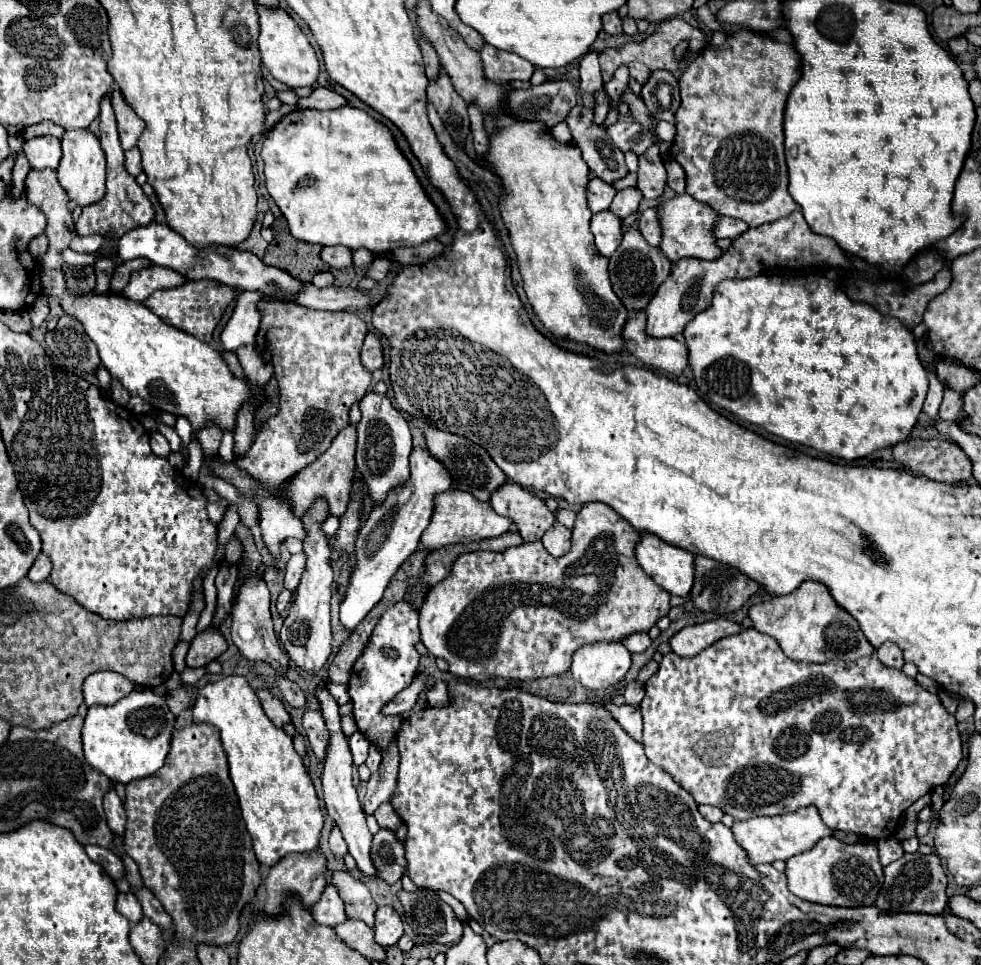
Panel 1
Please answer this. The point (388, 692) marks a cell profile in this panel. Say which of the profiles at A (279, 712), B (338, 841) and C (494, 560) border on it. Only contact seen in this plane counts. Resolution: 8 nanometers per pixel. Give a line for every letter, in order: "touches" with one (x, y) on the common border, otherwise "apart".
A: apart
B: apart
C: touches (418, 626)

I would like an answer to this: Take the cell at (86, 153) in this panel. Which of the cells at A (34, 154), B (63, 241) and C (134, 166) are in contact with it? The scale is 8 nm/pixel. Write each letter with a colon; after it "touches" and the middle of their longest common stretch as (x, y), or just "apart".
A: touches (60, 154)
B: touches (63, 190)
C: apart

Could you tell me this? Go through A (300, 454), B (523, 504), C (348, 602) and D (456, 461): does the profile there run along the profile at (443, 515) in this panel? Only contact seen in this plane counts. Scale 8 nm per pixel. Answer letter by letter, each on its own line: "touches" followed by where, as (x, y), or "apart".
A: apart
B: touches (500, 514)
C: touches (431, 514)
D: touches (471, 494)

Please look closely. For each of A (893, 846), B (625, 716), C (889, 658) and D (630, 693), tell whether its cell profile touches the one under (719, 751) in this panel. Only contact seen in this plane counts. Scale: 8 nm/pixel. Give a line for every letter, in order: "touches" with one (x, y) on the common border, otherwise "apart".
A: touches (885, 838)
B: touches (642, 723)
C: touches (885, 664)
D: touches (643, 696)

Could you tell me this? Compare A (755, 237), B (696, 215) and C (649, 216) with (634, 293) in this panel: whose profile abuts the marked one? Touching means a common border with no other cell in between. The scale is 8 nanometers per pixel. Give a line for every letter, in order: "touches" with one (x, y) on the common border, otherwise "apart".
A: touches (659, 286)
B: touches (665, 255)
C: touches (645, 238)

